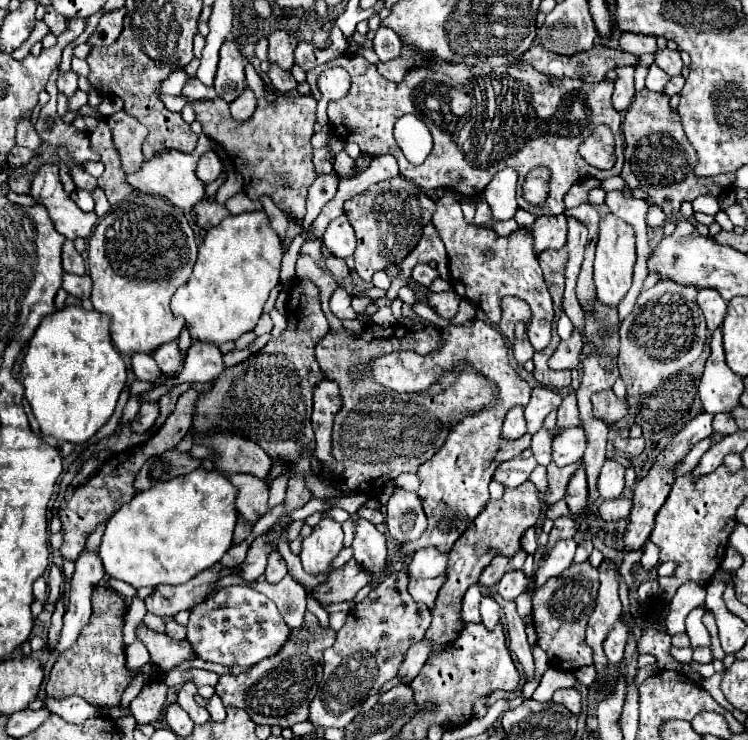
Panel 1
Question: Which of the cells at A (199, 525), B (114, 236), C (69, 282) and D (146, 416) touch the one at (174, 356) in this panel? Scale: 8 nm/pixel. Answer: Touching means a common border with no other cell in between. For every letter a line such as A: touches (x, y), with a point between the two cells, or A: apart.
A: apart
B: touches (161, 344)
C: apart
D: apart

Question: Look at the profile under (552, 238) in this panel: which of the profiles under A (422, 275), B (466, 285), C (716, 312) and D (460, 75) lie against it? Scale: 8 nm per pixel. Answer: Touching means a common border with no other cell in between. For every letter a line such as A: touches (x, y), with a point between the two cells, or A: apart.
A: apart
B: touches (532, 241)
C: apart
D: touches (550, 216)

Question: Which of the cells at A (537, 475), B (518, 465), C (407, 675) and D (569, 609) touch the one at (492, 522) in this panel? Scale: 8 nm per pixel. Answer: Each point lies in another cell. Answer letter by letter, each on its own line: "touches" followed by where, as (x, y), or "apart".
A: touches (535, 486)
B: touches (517, 486)
C: touches (429, 645)
D: apart

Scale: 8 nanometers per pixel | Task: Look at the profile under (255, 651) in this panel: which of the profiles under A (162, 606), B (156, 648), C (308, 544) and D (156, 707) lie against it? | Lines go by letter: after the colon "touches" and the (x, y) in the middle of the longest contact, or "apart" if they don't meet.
A: touches (202, 601)
B: touches (190, 646)
C: apart
D: apart

